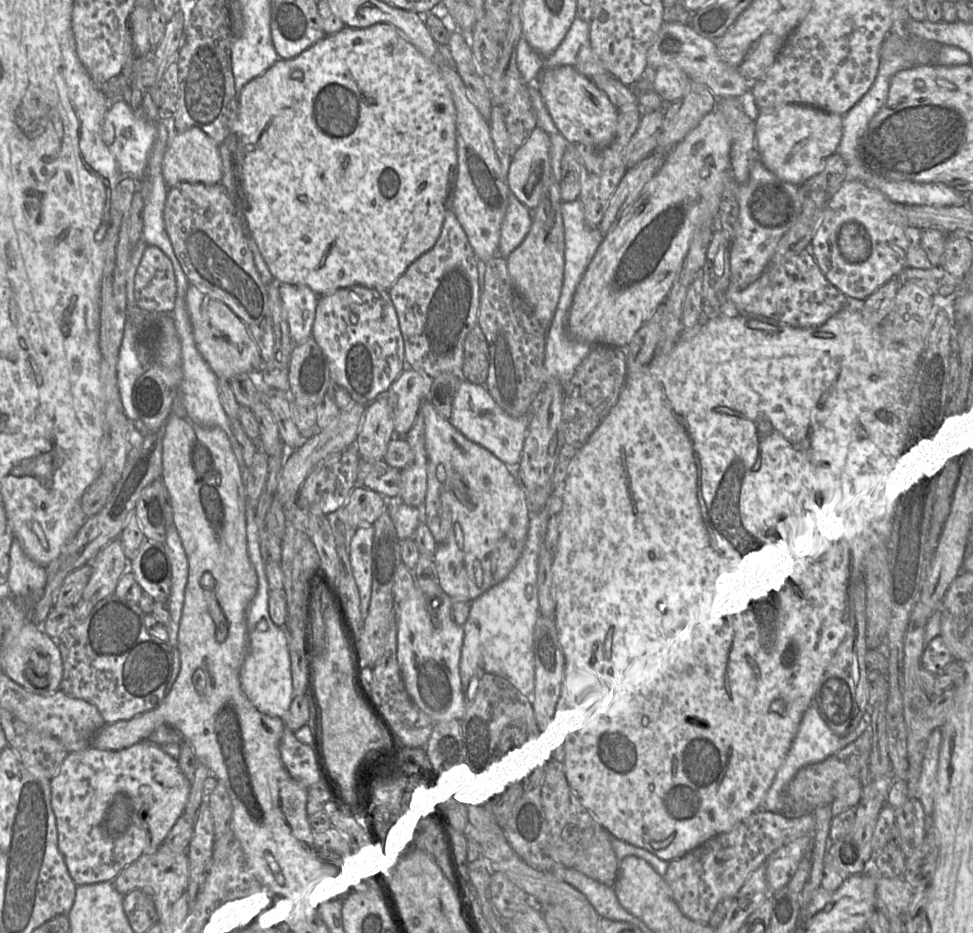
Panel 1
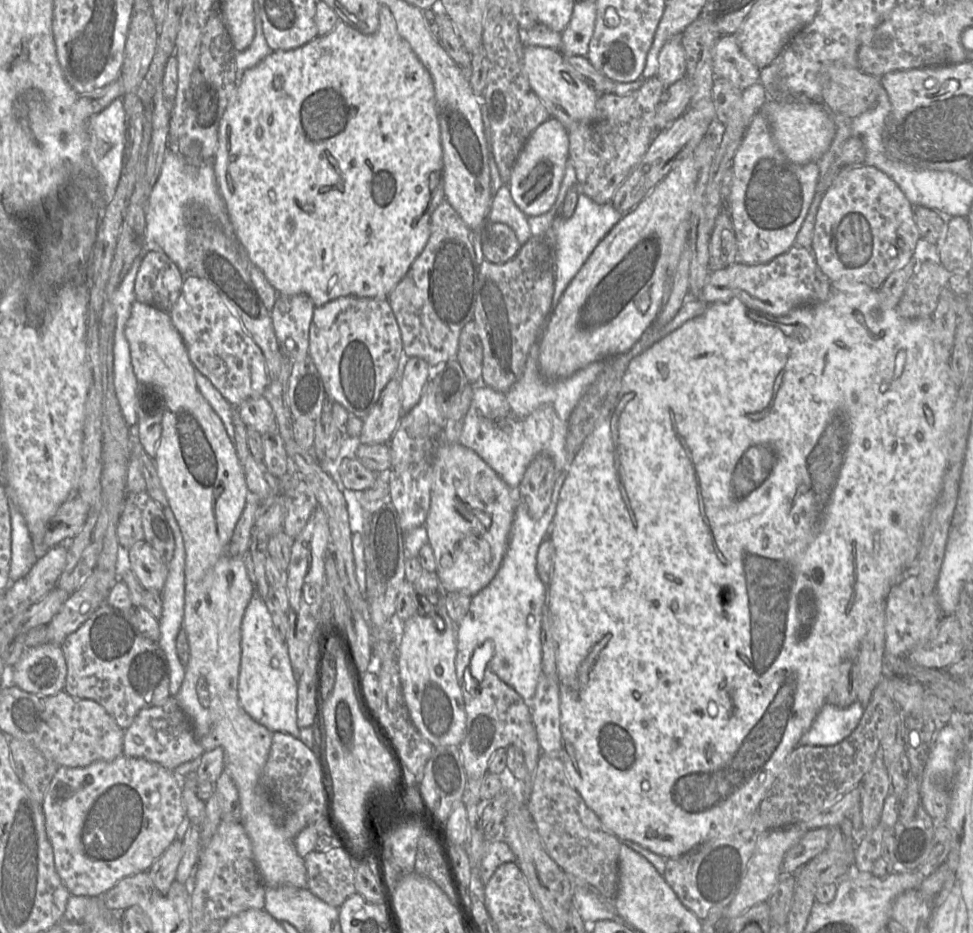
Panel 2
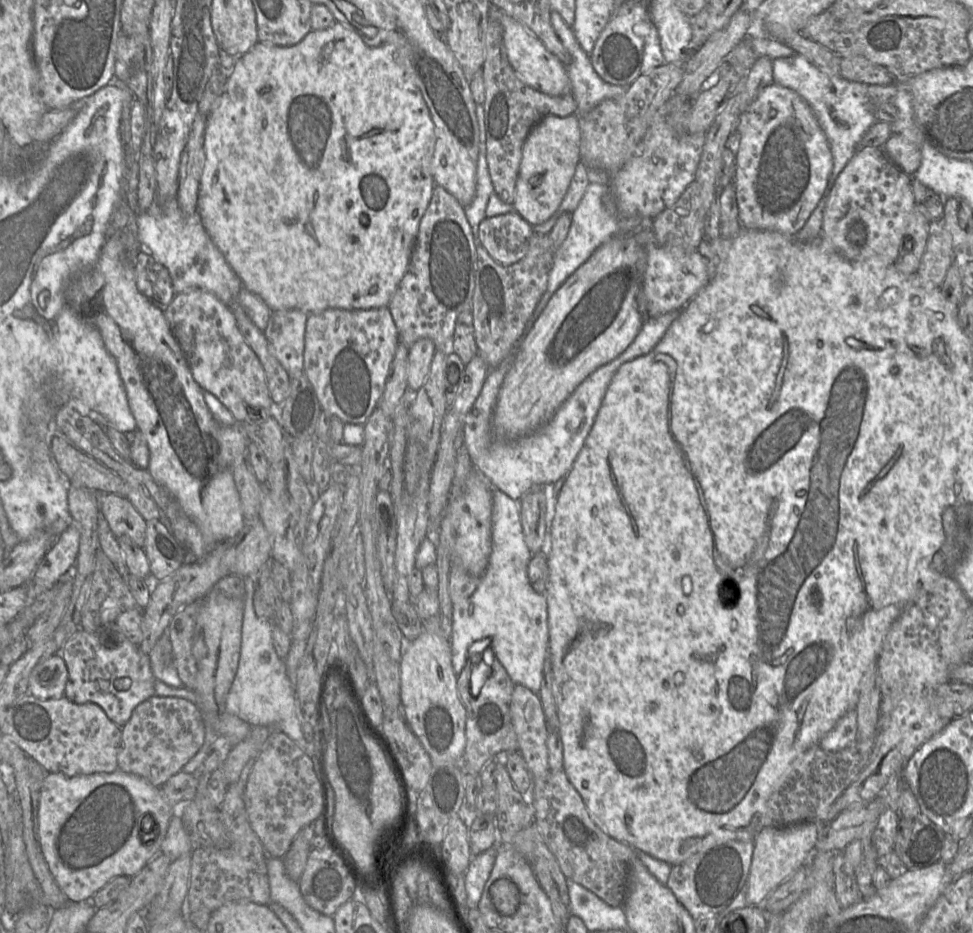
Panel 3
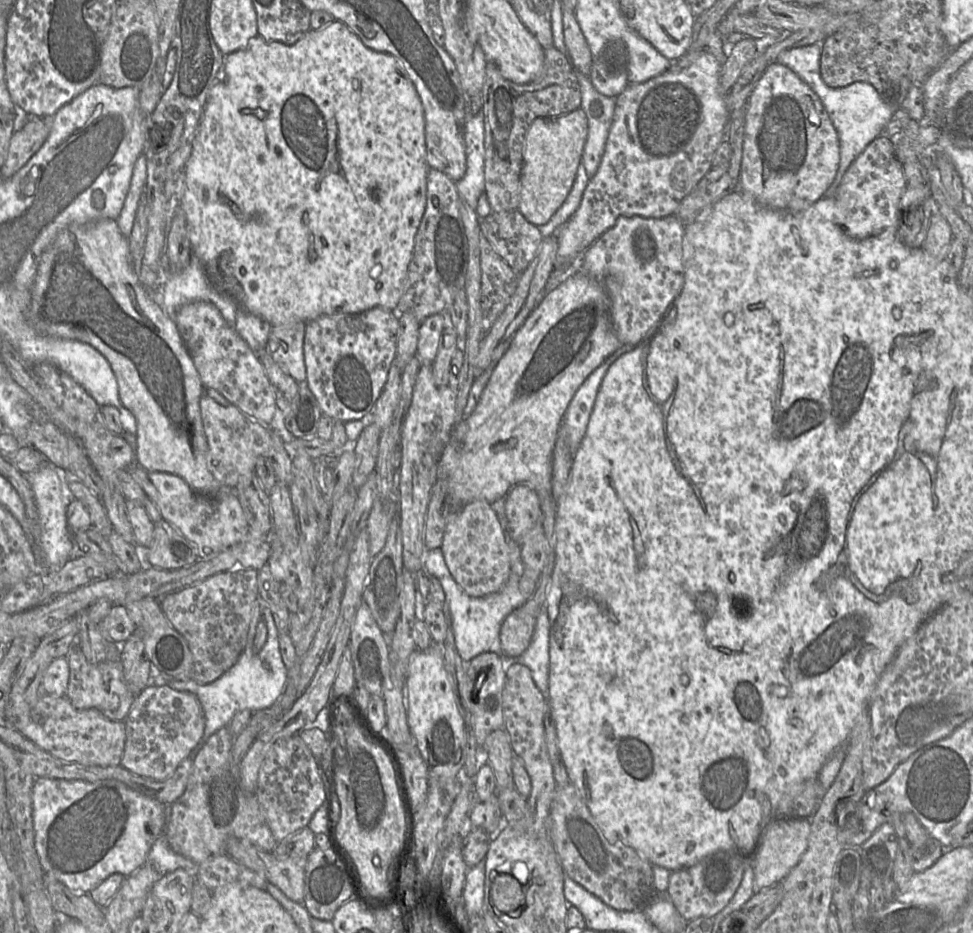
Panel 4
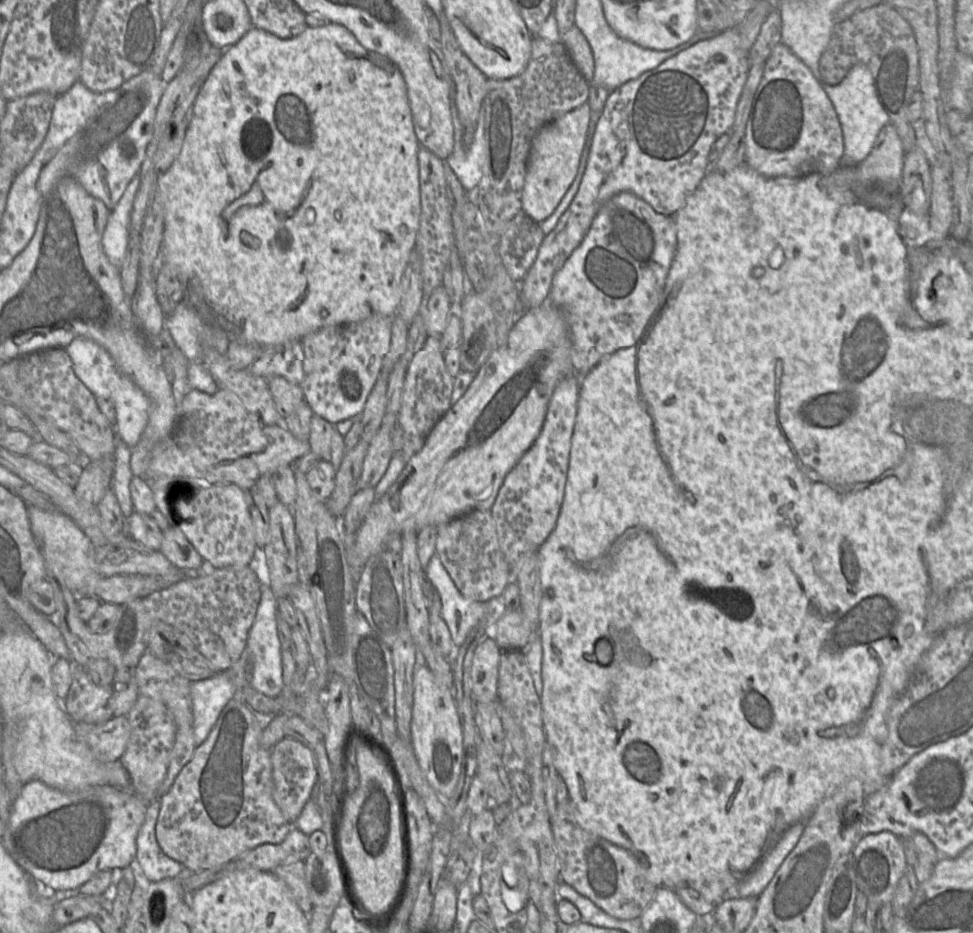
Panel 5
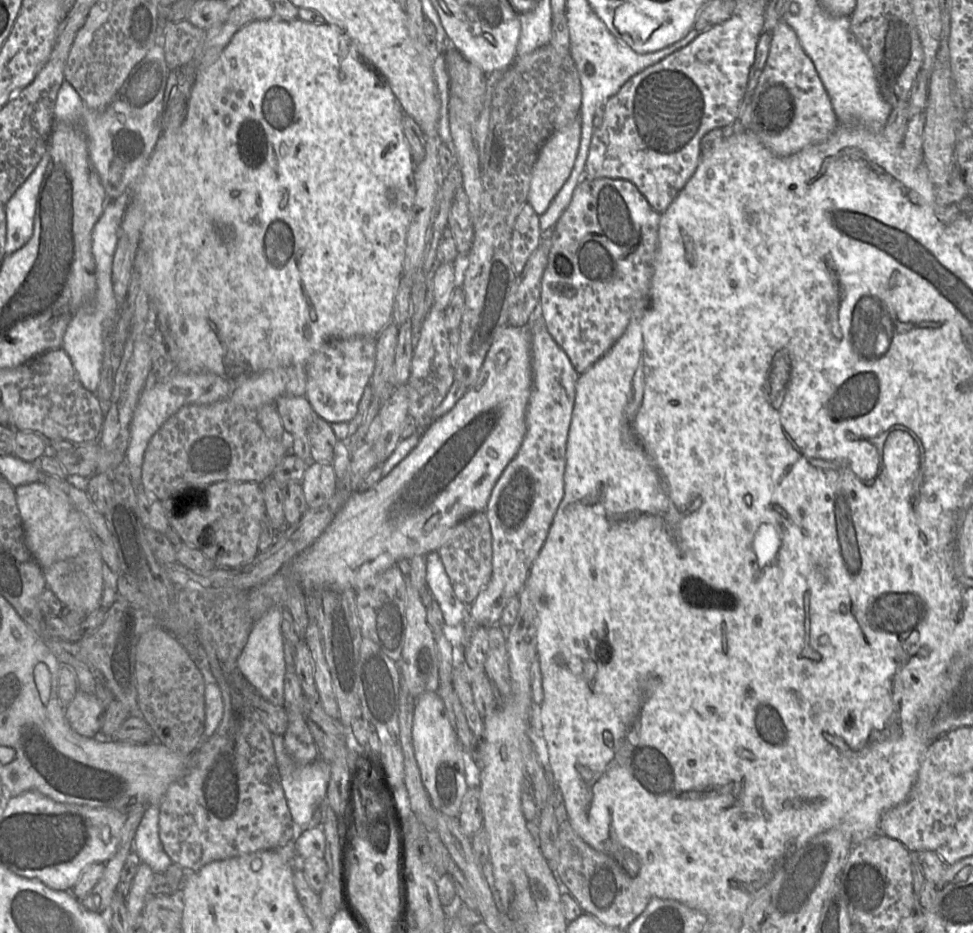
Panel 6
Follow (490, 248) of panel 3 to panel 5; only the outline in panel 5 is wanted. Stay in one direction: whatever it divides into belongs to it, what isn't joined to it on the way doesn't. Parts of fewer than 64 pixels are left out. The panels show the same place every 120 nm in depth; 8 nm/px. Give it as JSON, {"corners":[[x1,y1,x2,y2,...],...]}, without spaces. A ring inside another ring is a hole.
{"corners":[[524,211,518,212,500,236,498,253,515,282,520,283,526,276,544,237,540,224]]}

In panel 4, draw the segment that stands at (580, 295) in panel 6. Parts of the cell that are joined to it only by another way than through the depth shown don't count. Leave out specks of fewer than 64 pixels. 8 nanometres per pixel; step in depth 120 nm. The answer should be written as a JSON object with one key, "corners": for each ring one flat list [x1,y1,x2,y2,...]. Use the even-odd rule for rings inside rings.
{"corners":[[622,216,581,254,580,270,598,278,604,285,609,299,610,323,622,345,637,345,646,340,681,293,685,282,684,231,676,216]]}

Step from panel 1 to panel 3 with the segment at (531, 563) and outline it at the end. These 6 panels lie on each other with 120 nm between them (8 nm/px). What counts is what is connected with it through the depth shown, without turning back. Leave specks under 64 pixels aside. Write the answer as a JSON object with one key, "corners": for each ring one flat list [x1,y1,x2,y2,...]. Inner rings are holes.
{"corners":[[497,488,492,489,492,552,489,564,474,593,464,601,453,603,451,637,452,666,459,675,469,658,469,649,490,649,514,684,520,684,539,695,543,668,549,655,548,601,546,594,536,593,528,579,527,568,532,557,523,534,519,501]]}

